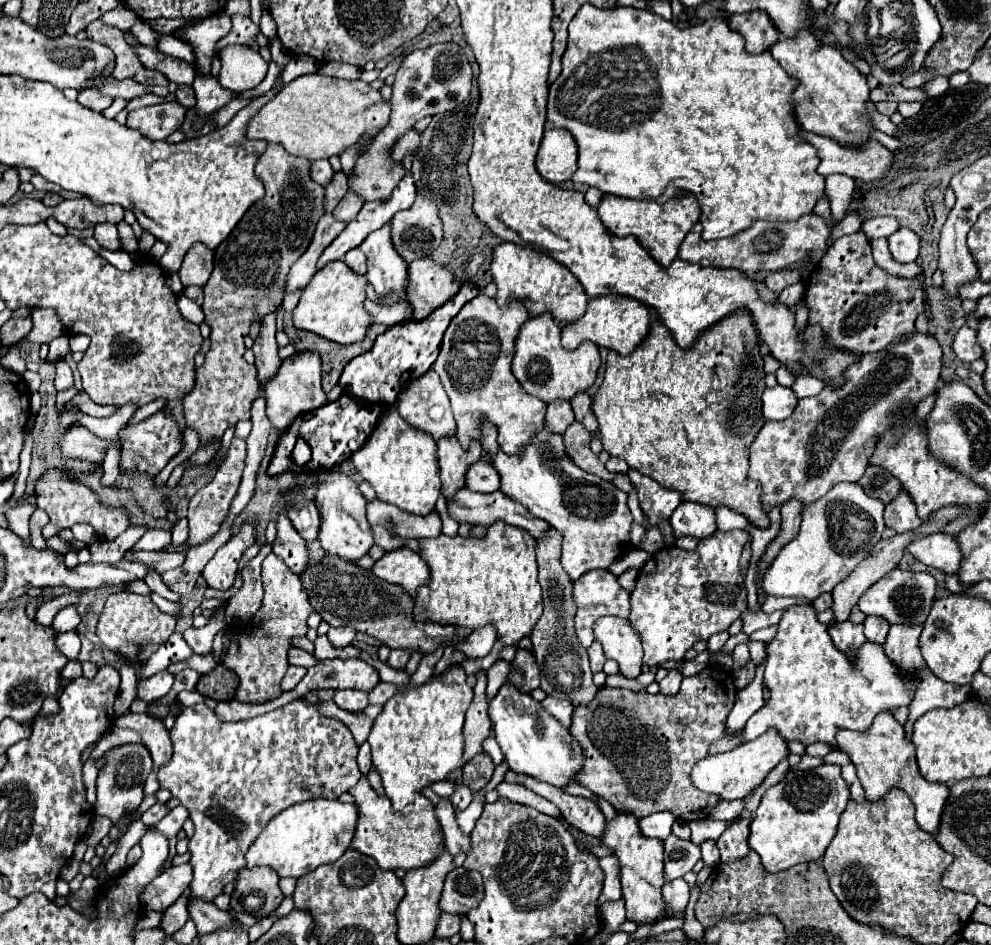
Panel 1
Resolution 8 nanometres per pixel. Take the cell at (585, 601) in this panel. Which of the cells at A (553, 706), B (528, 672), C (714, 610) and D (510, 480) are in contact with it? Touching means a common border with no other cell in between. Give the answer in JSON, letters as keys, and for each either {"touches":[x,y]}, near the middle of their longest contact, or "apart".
{"A":"apart","B":"apart","C":{"touches":[629,604]},"D":{"touches":[588,571]}}

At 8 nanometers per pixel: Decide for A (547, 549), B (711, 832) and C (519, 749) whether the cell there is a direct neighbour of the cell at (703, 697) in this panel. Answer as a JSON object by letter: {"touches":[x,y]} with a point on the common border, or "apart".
{"A":{"touches":[590,701]},"B":{"touches":[699,819]},"C":{"touches":[581,752]}}

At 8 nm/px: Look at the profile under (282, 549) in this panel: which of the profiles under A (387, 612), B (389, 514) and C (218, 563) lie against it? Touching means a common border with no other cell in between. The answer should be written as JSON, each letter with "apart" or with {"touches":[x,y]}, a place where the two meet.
{"A":{"touches":[306,568]},"B":"apart","C":"apart"}

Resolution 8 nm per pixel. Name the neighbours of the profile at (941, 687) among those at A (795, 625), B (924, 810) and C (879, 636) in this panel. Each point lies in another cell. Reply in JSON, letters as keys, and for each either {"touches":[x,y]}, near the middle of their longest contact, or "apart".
{"A":{"touches":[917,688]},"B":{"touches":[904,733]},"C":"apart"}

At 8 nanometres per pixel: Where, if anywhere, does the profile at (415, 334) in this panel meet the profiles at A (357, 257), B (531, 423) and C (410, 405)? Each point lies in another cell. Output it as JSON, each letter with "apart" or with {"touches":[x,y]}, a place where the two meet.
{"A":"apart","B":{"touches":[447,327]},"C":{"touches":[421,374]}}

